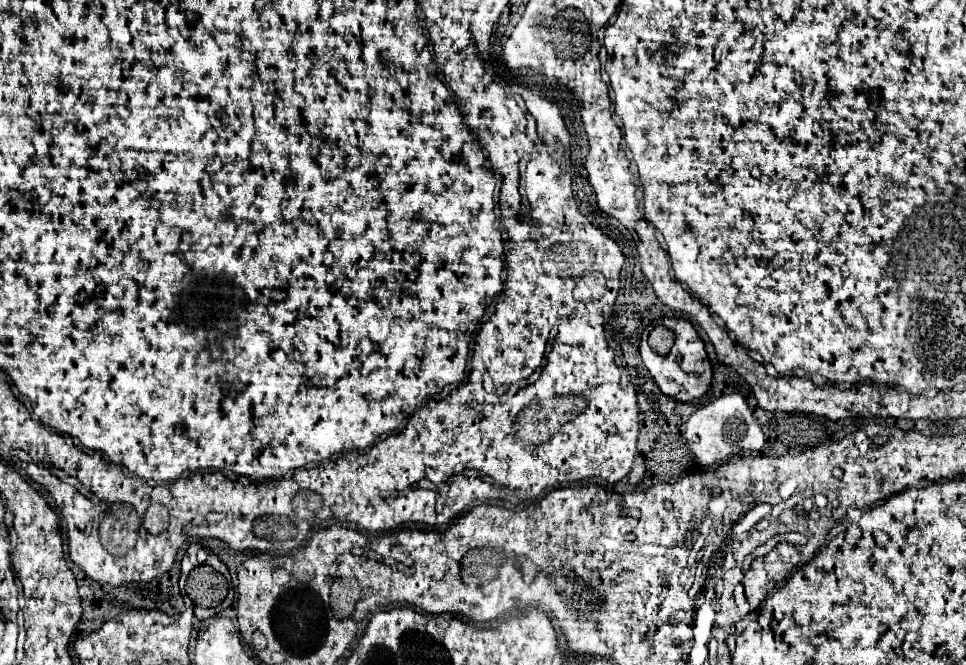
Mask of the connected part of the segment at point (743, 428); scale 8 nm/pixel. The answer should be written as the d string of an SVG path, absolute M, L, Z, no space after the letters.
M729 394L721 396L707 406L693 412L685 424L685 440L689 450L695 454L699 464L711 466L717 462L723 462L743 450L761 450L765 444L765 436L757 420L753 418L751 408L747 406L745 398L741 394Z

